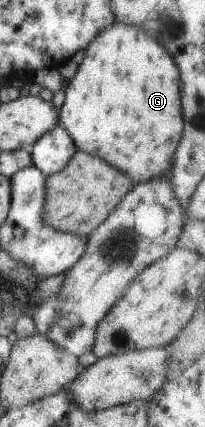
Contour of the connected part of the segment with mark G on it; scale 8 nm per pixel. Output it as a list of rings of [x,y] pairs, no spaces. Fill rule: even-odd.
[[[116,21],[108,29],[100,32],[93,41],[91,41],[91,44],[85,50],[85,59],[83,59],[83,63],[79,65],[75,77],[73,77],[71,81],[66,81],[63,88],[65,92],[65,103],[63,103],[63,107],[59,109],[60,125],[64,129],[67,129],[72,140],[75,141],[78,150],[94,154],[96,157],[99,157],[100,160],[107,161],[108,164],[119,169],[119,172],[124,172],[135,185],[139,182],[145,182],[158,176],[164,176],[171,172],[173,158],[179,149],[184,129],[180,80],[179,67],[172,54],[164,47],[164,45],[161,45],[157,39],[153,39],[151,34],[147,33],[145,29],[141,29],[141,26],[133,26]]]

